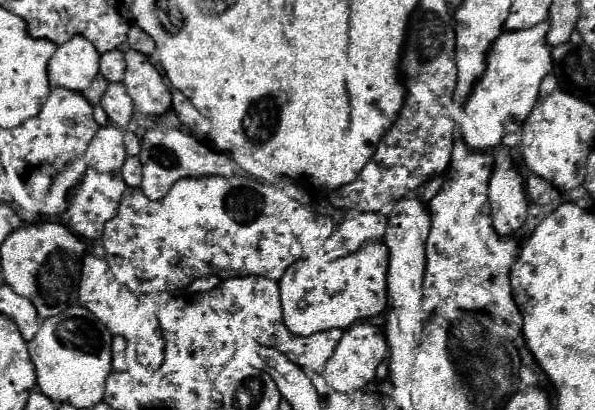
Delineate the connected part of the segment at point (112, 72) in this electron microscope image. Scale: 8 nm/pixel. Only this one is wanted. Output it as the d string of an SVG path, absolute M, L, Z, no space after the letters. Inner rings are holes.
M119 49L115 51L107 51L101 55L101 63L99 63L99 73L103 79L113 81L113 83L121 83L125 77L125 61L123 61L123 53Z

